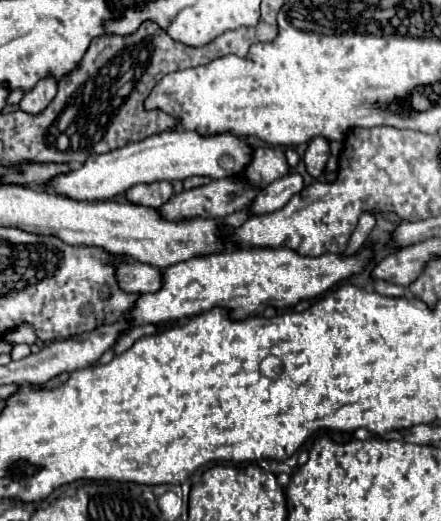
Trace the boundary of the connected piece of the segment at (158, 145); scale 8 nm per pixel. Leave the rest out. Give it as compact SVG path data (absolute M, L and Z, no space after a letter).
M168 130L154 134L146 140L128 144L120 150L108 154L92 154L78 170L58 174L46 182L44 188L54 190L72 200L110 200L134 184L158 182L158 180L184 180L190 176L210 176L210 178L230 178L240 174L248 164L250 146L232 134L220 136L200 136L188 130Z

